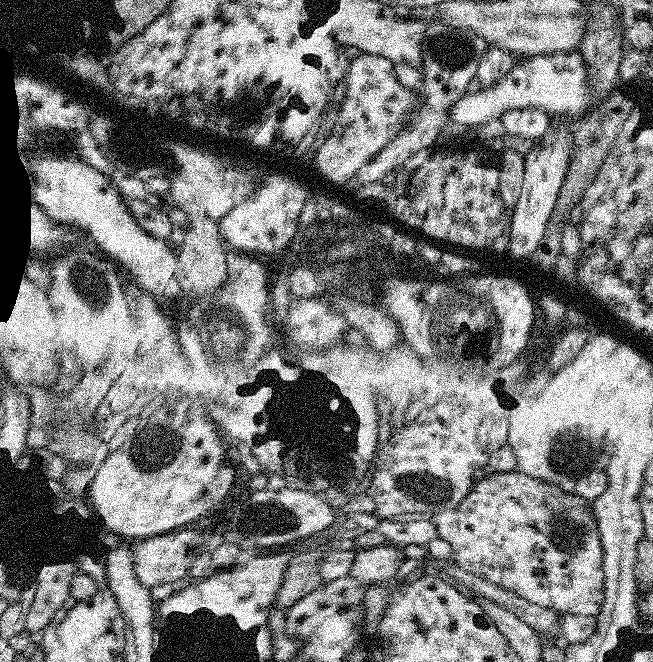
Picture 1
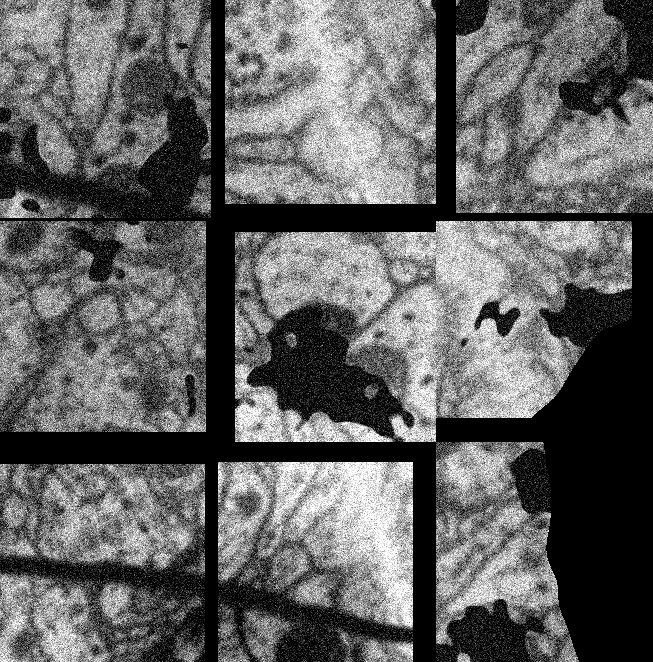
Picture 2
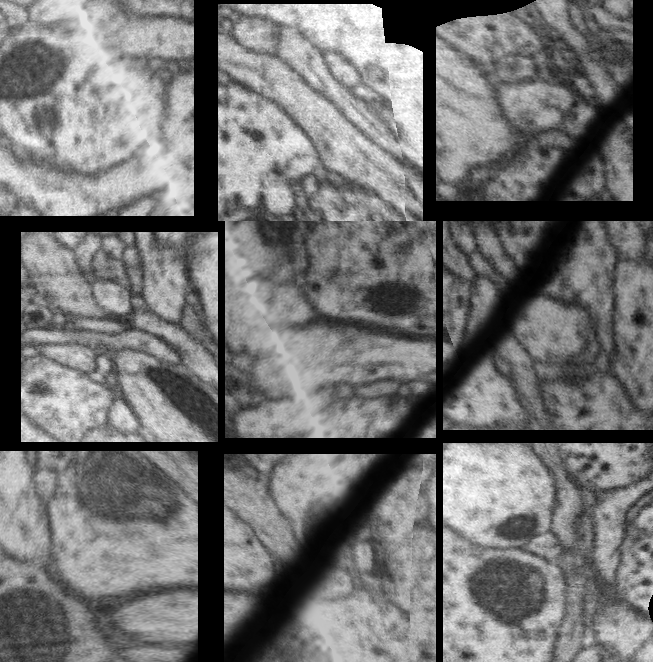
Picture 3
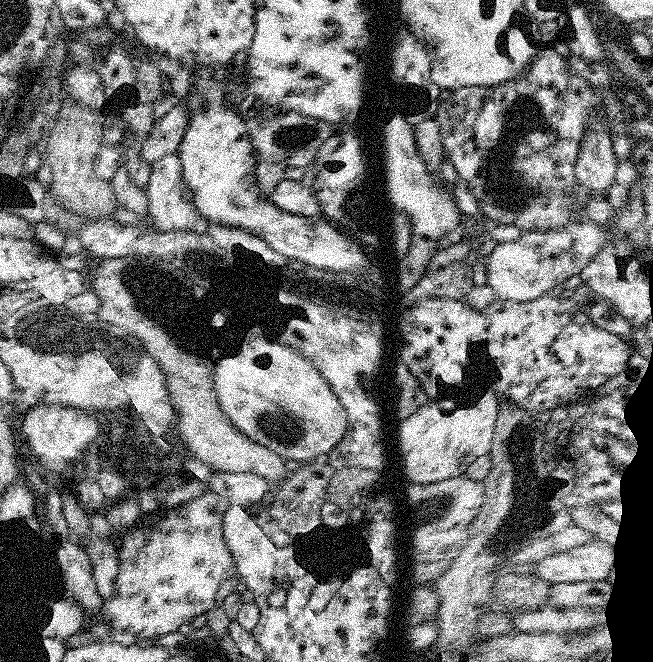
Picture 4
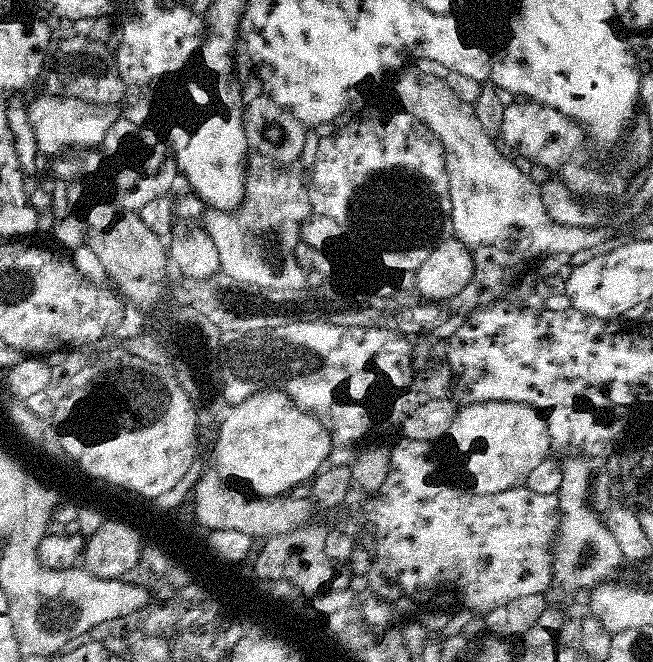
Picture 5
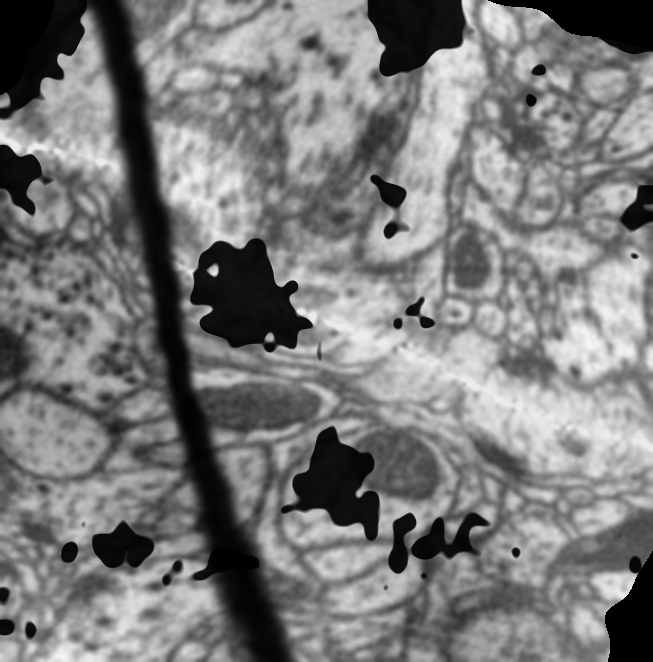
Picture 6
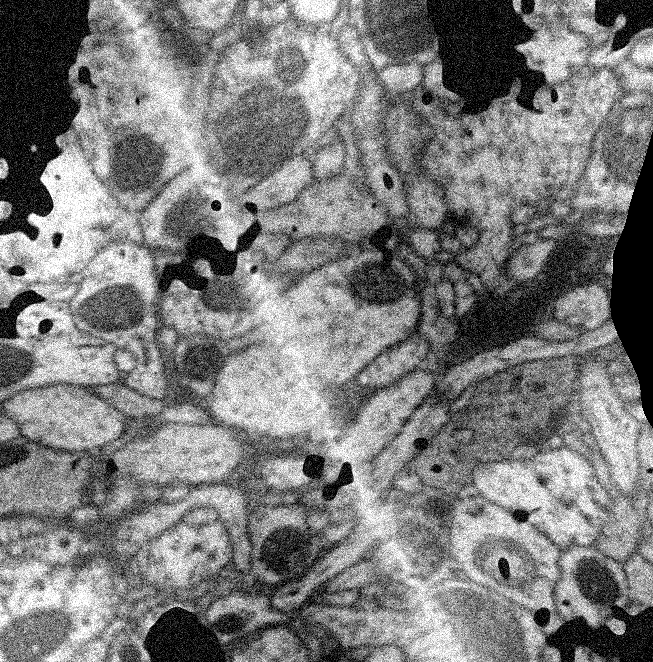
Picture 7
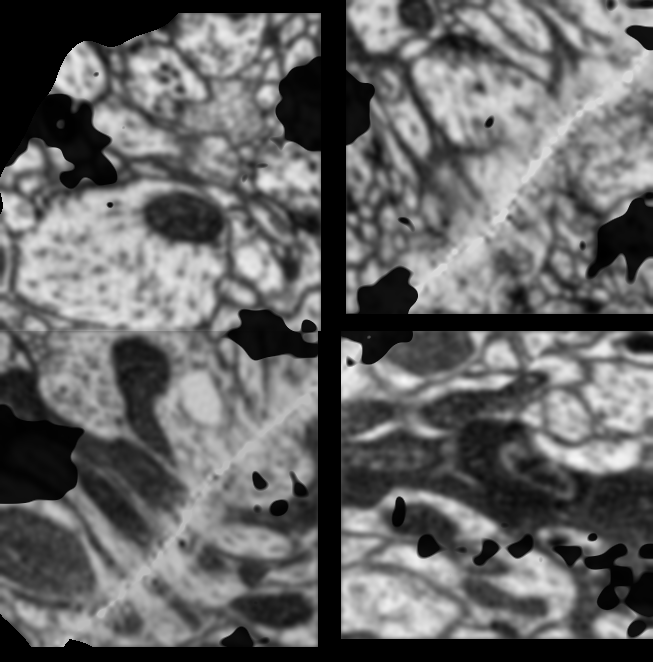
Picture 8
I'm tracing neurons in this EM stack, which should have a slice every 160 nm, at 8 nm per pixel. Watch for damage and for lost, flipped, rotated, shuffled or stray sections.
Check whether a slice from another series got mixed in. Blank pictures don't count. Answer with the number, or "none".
8

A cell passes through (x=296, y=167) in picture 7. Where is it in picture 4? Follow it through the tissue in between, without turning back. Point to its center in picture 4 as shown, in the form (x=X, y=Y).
(x=163, y=186)

